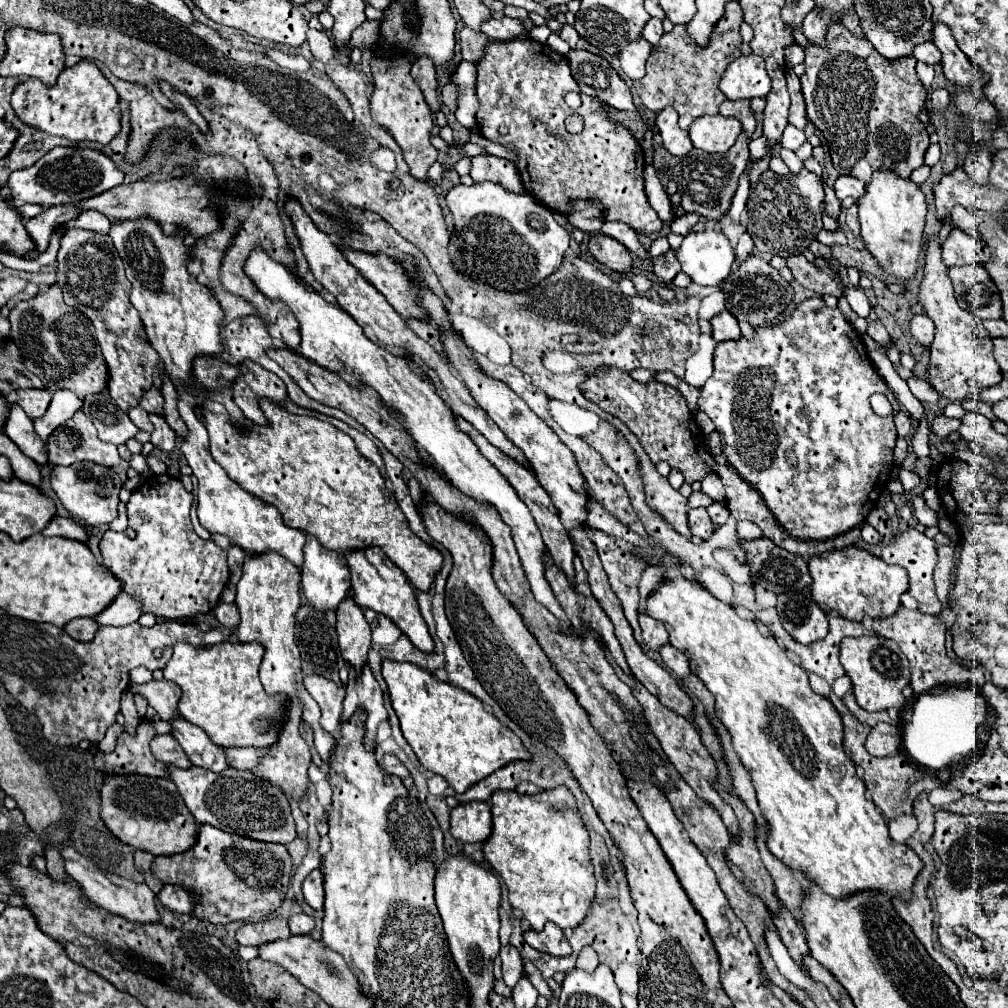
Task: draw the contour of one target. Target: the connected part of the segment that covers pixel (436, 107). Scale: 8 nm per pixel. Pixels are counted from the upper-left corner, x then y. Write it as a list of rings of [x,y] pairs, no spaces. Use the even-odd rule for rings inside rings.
[[[420,58],[412,64],[412,70],[410,70],[414,82],[418,84],[418,88],[424,92],[424,98],[428,100],[428,106],[432,110],[432,114],[440,112],[442,110],[442,104],[438,100],[440,92],[438,92],[438,82],[436,82],[436,70],[434,70],[434,64],[432,60],[428,58]]]

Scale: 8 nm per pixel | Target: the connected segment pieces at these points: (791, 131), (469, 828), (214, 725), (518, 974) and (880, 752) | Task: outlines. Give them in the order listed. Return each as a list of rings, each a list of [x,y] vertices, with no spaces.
[[[788,124],[786,130],[784,130],[784,134],[782,134],[782,138],[780,138],[780,144],[782,144],[784,148],[788,148],[788,150],[798,150],[798,148],[804,144],[804,140],[806,140],[804,132]]]
[[[486,802],[458,804],[450,814],[450,834],[460,842],[484,842],[492,828],[492,814]]]
[[[178,642],[174,646],[172,658],[164,666],[164,678],[182,688],[178,712],[184,720],[200,726],[216,746],[268,748],[276,742],[282,728],[284,704],[280,704],[280,700],[272,700],[272,696],[268,696],[260,684],[258,666],[262,654],[264,648],[260,648],[256,642],[222,642],[208,648]]]
[[[510,944],[502,946],[500,950],[500,958],[502,958],[502,974],[504,974],[504,982],[506,986],[514,988],[518,984],[518,980],[524,976],[524,964],[520,954],[516,952],[516,948],[512,948]]]
[[[878,722],[868,738],[866,738],[866,750],[872,754],[872,756],[890,756],[898,750],[902,738],[900,738],[900,730],[892,724],[886,724],[886,722]]]

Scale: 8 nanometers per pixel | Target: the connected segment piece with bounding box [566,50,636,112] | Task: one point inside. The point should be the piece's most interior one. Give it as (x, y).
(596, 77)

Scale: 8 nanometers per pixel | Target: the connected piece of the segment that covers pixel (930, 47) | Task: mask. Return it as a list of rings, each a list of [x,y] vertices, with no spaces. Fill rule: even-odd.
[[[924,42],[924,44],[918,44],[912,52],[912,56],[920,62],[926,62],[926,64],[938,64],[940,62],[940,52],[934,44],[930,42]]]

